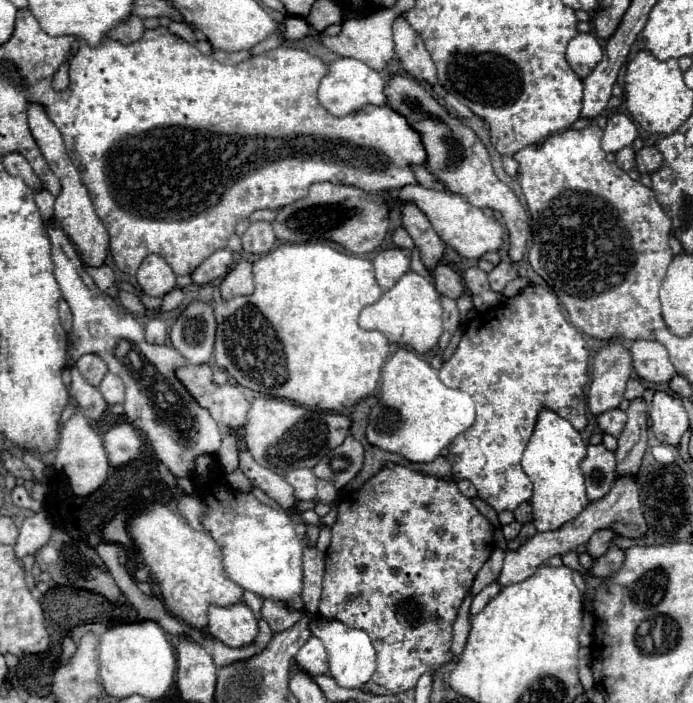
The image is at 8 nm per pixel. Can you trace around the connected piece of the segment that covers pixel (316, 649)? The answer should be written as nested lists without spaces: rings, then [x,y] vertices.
[[[310,638],[296,654],[296,664],[304,668],[310,676],[328,672],[328,654],[318,638]]]

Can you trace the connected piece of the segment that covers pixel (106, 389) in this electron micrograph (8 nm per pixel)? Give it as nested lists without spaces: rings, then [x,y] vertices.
[[[106,374],[102,384],[100,384],[100,394],[104,396],[104,400],[108,402],[108,406],[112,404],[122,404],[124,402],[124,382],[116,376],[116,374]]]

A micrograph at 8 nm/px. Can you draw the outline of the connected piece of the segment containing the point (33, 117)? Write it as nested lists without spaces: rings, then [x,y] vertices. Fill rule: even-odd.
[[[36,104],[28,106],[28,122],[30,122],[32,136],[36,138],[46,162],[50,164],[52,172],[60,178],[60,184],[62,184],[62,192],[56,196],[56,202],[54,202],[54,220],[56,220],[56,224],[60,224],[60,228],[68,234],[68,238],[76,246],[76,250],[80,252],[82,262],[86,266],[98,268],[98,266],[104,264],[104,260],[108,256],[108,232],[106,232],[104,224],[100,222],[100,218],[96,216],[96,212],[94,212],[94,206],[92,206],[92,200],[88,196],[88,190],[82,182],[82,176],[80,176],[78,168],[72,164],[72,160],[70,160],[70,156],[64,148],[64,142],[62,142],[62,136],[58,132],[58,128],[48,120],[42,106],[36,106]]]

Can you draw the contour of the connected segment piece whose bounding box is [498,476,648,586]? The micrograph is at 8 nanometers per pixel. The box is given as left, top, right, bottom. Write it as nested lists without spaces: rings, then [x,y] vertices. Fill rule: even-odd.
[[[626,476],[626,478],[616,480],[612,490],[604,498],[600,498],[596,502],[590,502],[580,512],[580,516],[576,520],[572,520],[572,522],[564,524],[562,528],[552,530],[552,532],[538,532],[536,536],[532,536],[518,550],[510,550],[504,558],[504,568],[500,572],[498,582],[502,586],[508,586],[512,582],[522,582],[522,580],[530,578],[538,570],[538,566],[542,566],[548,558],[562,556],[570,550],[576,550],[578,546],[586,544],[594,532],[604,530],[604,528],[612,528],[616,534],[626,536],[626,538],[644,538],[646,536],[648,528],[646,528],[646,520],[644,520],[640,502],[638,502],[638,488],[636,488],[636,478],[634,476]]]

